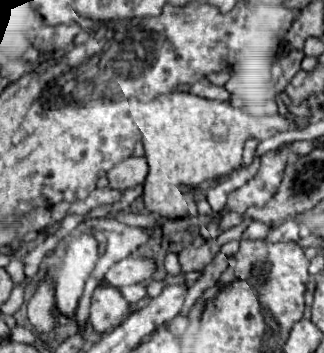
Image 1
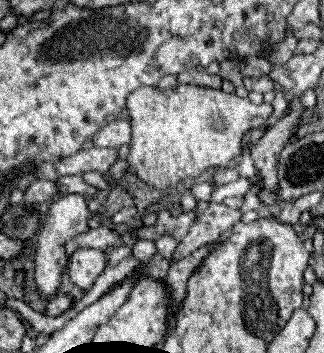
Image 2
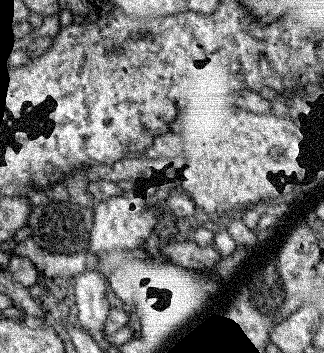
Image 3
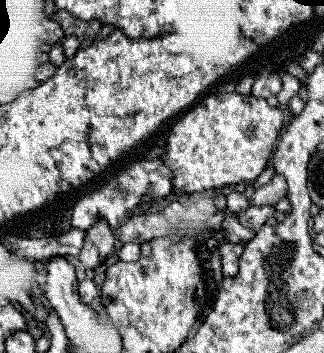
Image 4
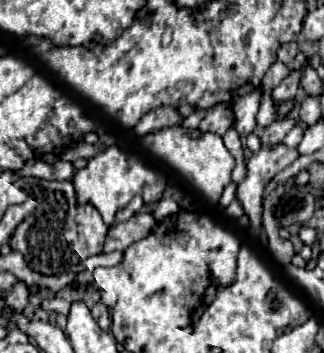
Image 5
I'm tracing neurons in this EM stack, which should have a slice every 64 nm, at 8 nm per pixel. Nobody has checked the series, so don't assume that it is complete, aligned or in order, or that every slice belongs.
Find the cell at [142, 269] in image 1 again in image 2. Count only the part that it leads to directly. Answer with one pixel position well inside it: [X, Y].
[103, 239]

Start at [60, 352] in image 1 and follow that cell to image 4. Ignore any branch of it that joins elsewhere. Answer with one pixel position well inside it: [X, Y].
[88, 293]

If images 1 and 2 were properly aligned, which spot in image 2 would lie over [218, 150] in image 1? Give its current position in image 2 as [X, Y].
[214, 136]

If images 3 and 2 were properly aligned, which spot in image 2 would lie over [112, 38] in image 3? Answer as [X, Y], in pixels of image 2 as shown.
[63, 33]

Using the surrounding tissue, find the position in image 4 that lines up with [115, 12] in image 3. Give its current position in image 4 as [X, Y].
[116, 33]

